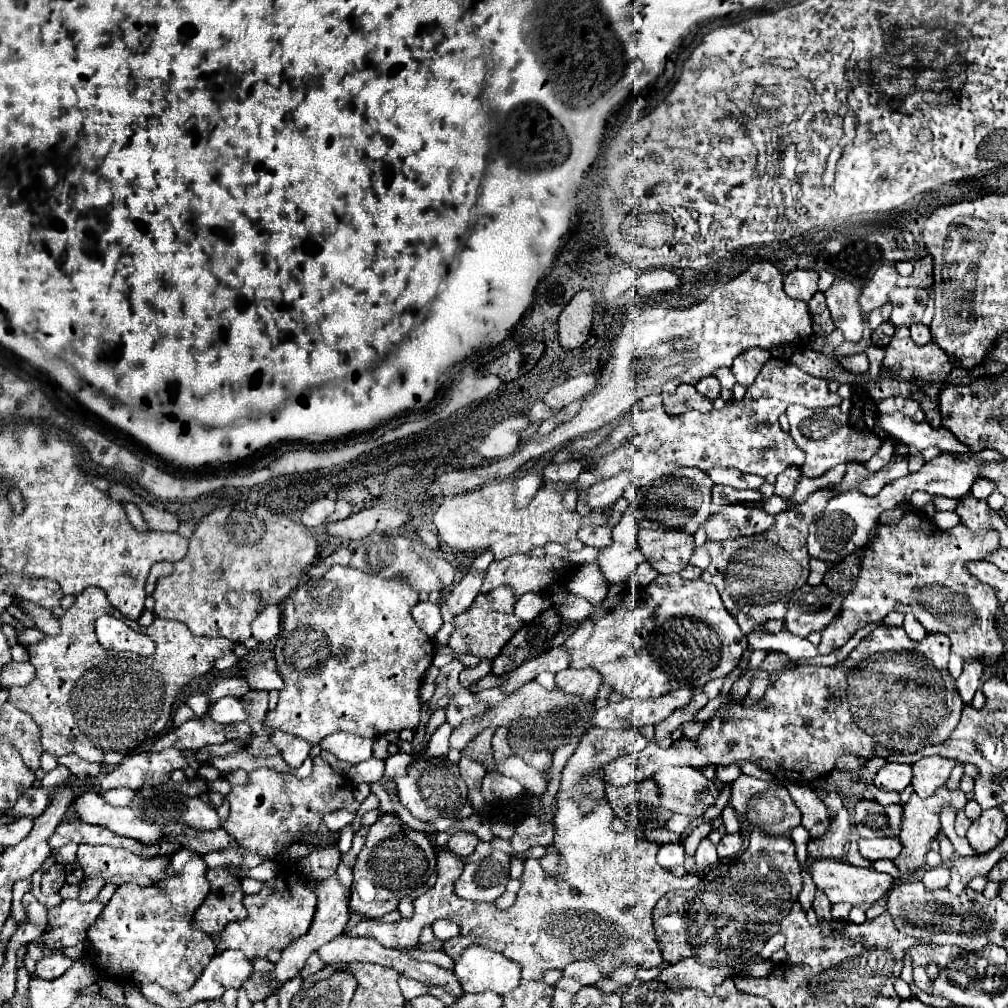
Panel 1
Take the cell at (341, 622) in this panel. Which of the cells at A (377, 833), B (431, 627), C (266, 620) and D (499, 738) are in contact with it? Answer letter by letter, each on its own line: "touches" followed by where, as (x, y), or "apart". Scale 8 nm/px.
A: apart
B: touches (418, 625)
C: touches (280, 622)
D: apart

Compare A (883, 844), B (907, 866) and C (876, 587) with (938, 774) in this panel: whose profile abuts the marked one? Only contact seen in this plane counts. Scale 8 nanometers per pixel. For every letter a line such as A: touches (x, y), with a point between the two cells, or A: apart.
A: apart
B: touches (929, 795)
C: apart

